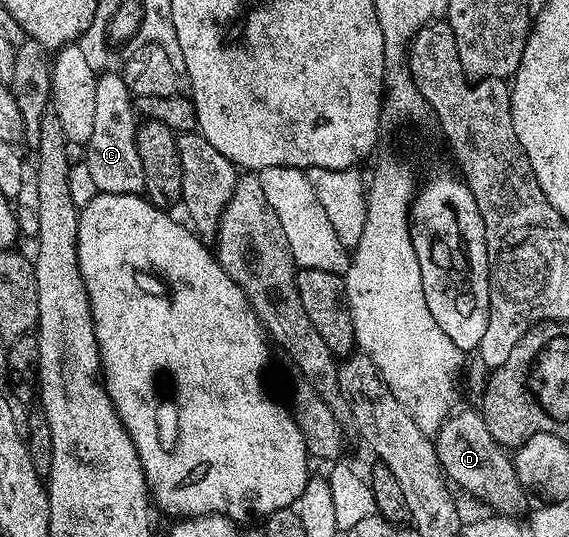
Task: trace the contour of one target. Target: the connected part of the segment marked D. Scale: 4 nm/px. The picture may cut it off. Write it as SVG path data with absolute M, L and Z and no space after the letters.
M458 411L448 416L433 439L446 478L454 486L459 485L473 493L500 516L517 517L524 514L530 508L529 495L516 473L514 460L493 437L480 412Z

